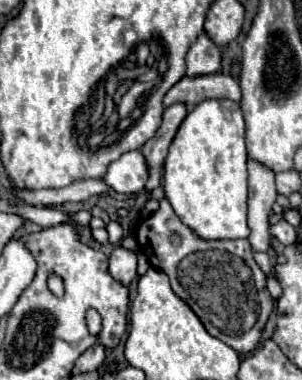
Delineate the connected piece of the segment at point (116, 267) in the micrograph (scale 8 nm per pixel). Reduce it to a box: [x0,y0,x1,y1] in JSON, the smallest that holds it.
[109,247,137,285]

